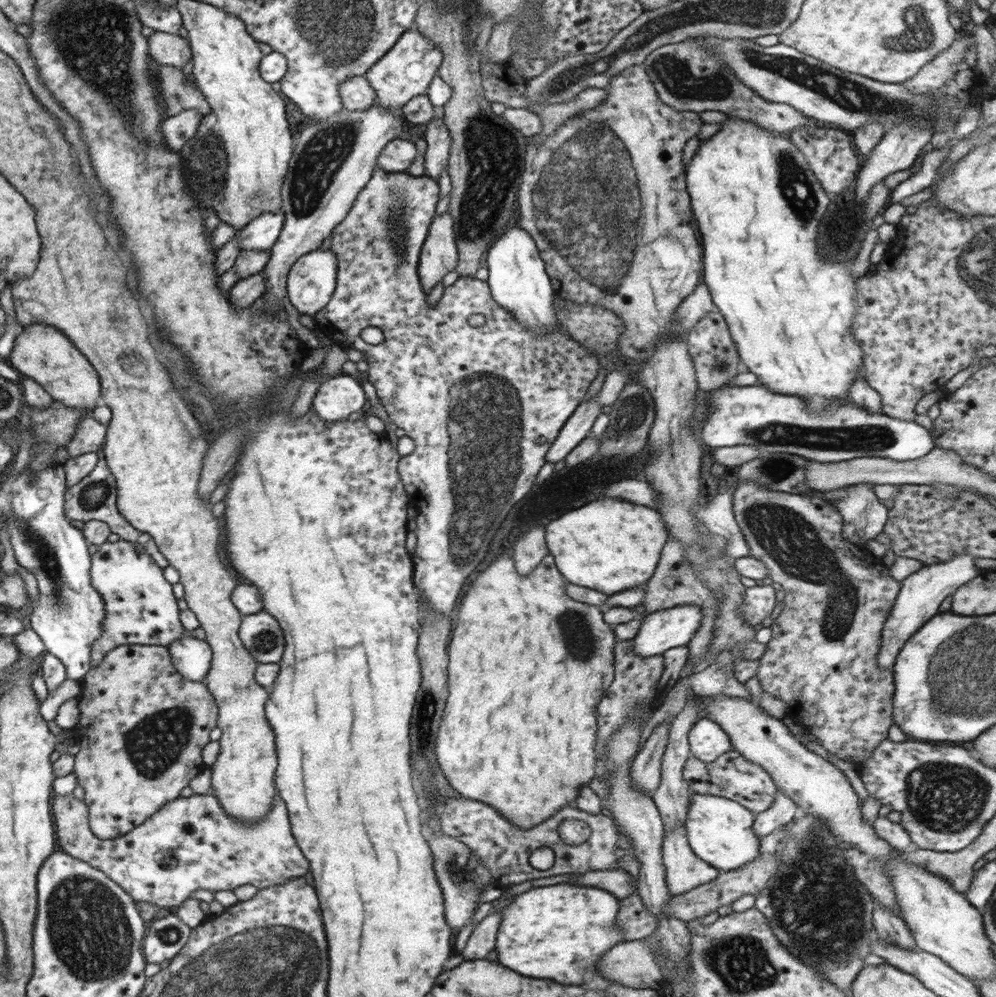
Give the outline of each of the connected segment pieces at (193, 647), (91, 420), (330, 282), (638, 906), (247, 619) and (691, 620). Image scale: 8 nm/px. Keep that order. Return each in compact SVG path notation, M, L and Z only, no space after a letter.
M187 633L171 642L167 648L182 676L191 681L204 682L213 659L213 652L206 640Z
M94 417L83 418L77 426L77 434L66 445L70 457L75 458L90 452L100 452L107 437L107 426Z
M318 248L292 265L287 276L287 295L300 314L314 316L328 304L336 283L335 252Z
M640 895L620 899L616 925L624 932L624 941L646 939L658 928L658 914L648 912Z
M265 610L243 615L239 637L244 648L258 663L280 662L285 651L283 630L278 621Z
M680 604L641 617L641 625L633 638L635 654L656 656L670 648L687 646L701 626L703 606Z

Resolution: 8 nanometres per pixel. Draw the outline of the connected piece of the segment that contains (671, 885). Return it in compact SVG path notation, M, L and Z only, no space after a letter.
M685 823L664 826L662 854L666 884L671 896L678 896L713 881L719 870L700 860L688 844Z

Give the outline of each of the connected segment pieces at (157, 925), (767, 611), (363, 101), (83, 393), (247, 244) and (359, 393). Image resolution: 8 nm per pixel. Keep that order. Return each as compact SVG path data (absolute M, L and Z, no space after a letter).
M168 915L151 922L145 938L145 954L149 962L159 964L180 955L189 942L191 929L181 917Z
M754 586L746 588L743 601L741 602L741 617L754 626L761 623L766 616L777 612L776 595L772 586Z
M365 75L346 78L339 84L342 106L349 111L366 110L376 104L376 94Z
M34 323L15 337L10 355L20 374L41 384L58 403L77 409L94 410L102 401L100 375L93 363L56 327Z
M282 211L267 212L257 216L237 232L236 243L241 250L269 250L280 237L284 221L285 214Z
M339 374L325 378L317 390L311 408L323 421L336 423L366 414L367 396L354 376Z

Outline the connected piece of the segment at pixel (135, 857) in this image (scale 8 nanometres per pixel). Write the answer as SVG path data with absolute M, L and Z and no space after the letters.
M195 794L180 797L166 803L156 814L134 828L133 831L115 839L102 840L89 824L89 805L74 795L59 796L53 802L60 848L78 860L88 861L94 868L101 869L110 876L110 880L119 885L134 900L150 902L162 908L180 906L196 890L234 890L244 884L252 884L258 889L284 884L286 881L303 877L309 871L309 862L297 845L291 831L286 805L276 796L271 809L257 822L246 823L227 815L219 800L212 794Z

